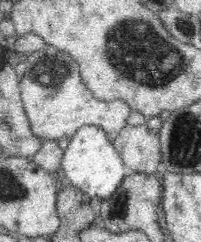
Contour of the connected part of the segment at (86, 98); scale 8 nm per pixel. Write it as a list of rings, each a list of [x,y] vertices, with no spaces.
[[[50,51],[46,55],[40,55],[30,60],[28,72],[21,77],[18,85],[21,91],[21,102],[25,109],[30,128],[34,135],[43,140],[60,140],[71,138],[82,126],[98,126],[108,134],[110,141],[118,137],[120,130],[126,126],[130,117],[130,106],[124,100],[104,101],[94,97],[94,94],[86,88],[80,77],[80,68],[72,61],[70,63],[70,75],[65,64],[69,54],[60,55]]]

